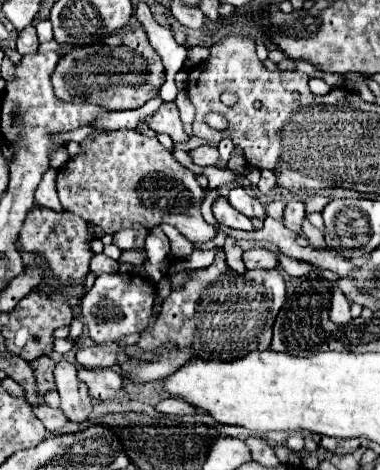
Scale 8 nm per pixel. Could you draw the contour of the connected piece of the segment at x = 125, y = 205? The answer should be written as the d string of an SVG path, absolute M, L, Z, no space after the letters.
M119 129L87 139L81 145L85 153L67 161L57 175L57 193L65 209L111 235L125 227L153 229L159 223L169 223L191 243L215 239L217 229L203 219L199 209L203 189L195 175L181 167L173 151L165 149L157 137Z

